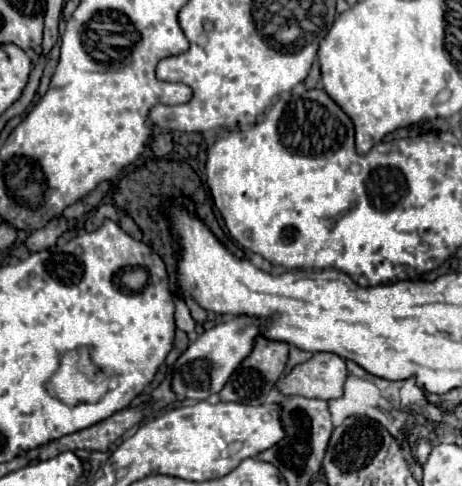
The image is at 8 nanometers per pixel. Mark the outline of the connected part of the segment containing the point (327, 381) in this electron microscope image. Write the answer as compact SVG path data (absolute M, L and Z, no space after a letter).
M317 352L303 364L297 364L283 380L275 384L275 390L283 396L305 398L341 398L347 378L345 360L331 352Z

